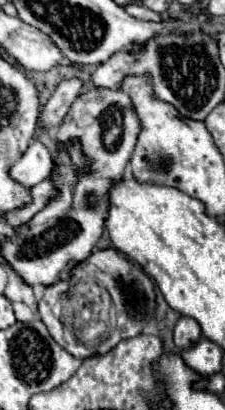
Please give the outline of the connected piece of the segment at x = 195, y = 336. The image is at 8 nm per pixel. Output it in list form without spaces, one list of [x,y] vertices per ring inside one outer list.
[[[179,318],[173,330],[173,342],[179,350],[191,348],[201,338],[201,326],[193,318]]]

